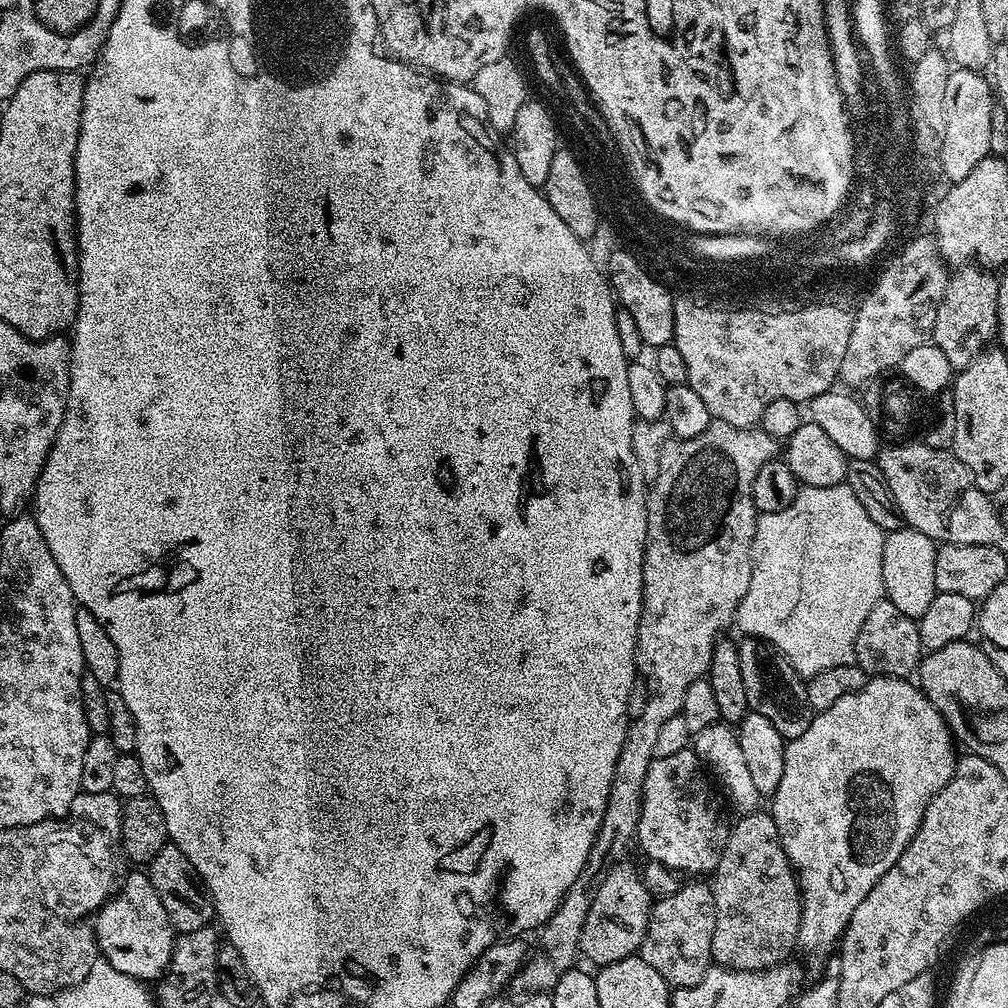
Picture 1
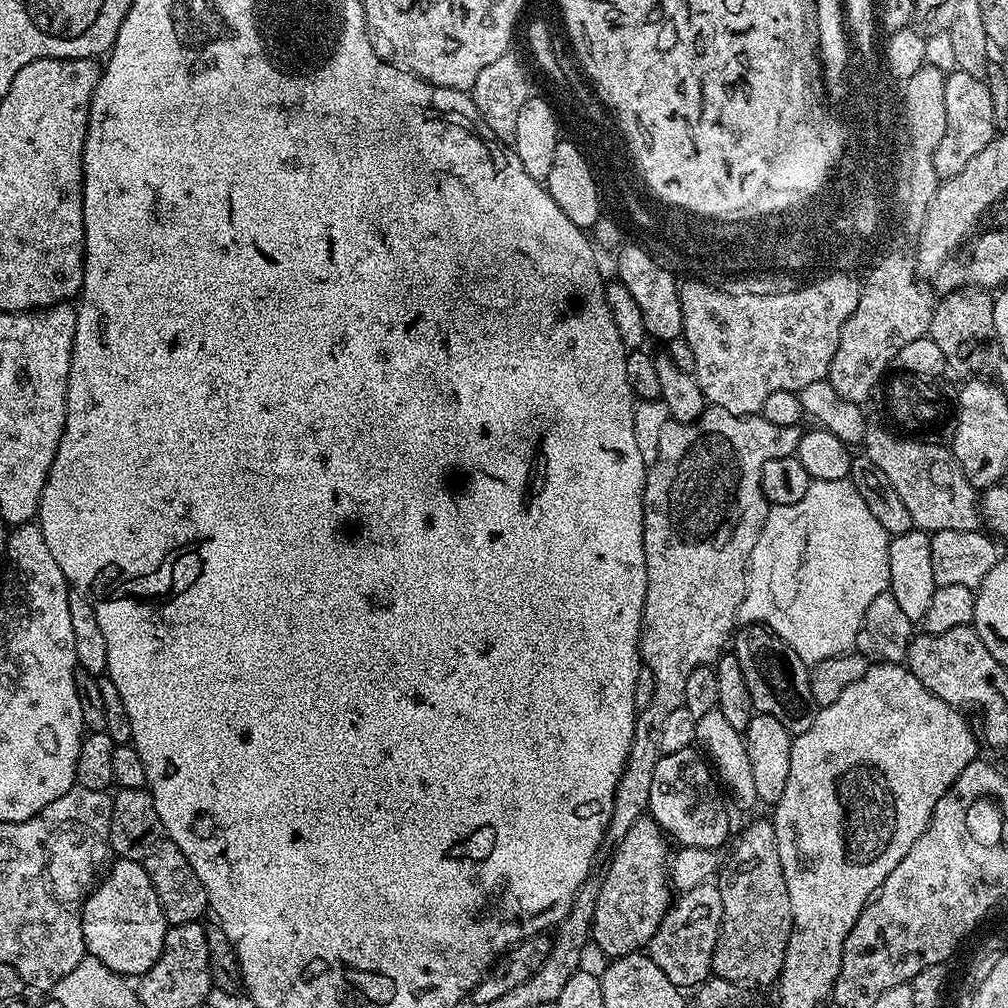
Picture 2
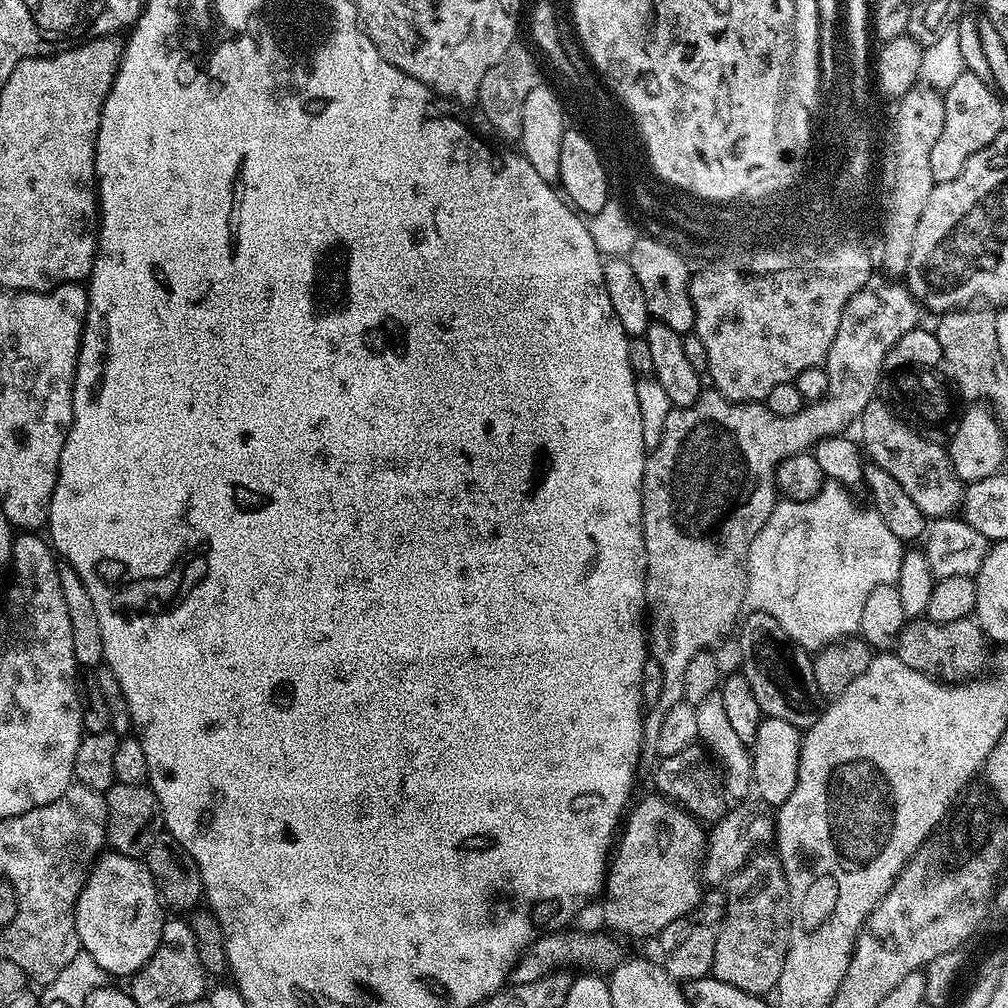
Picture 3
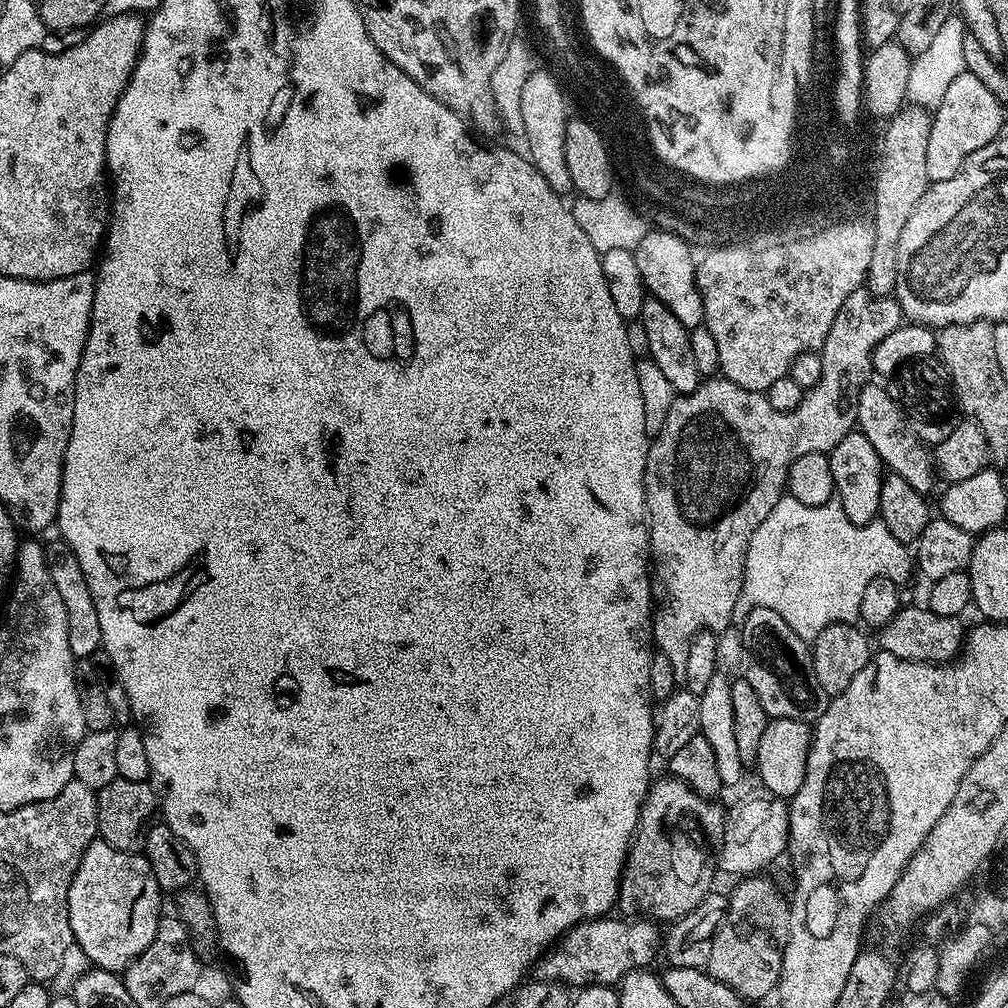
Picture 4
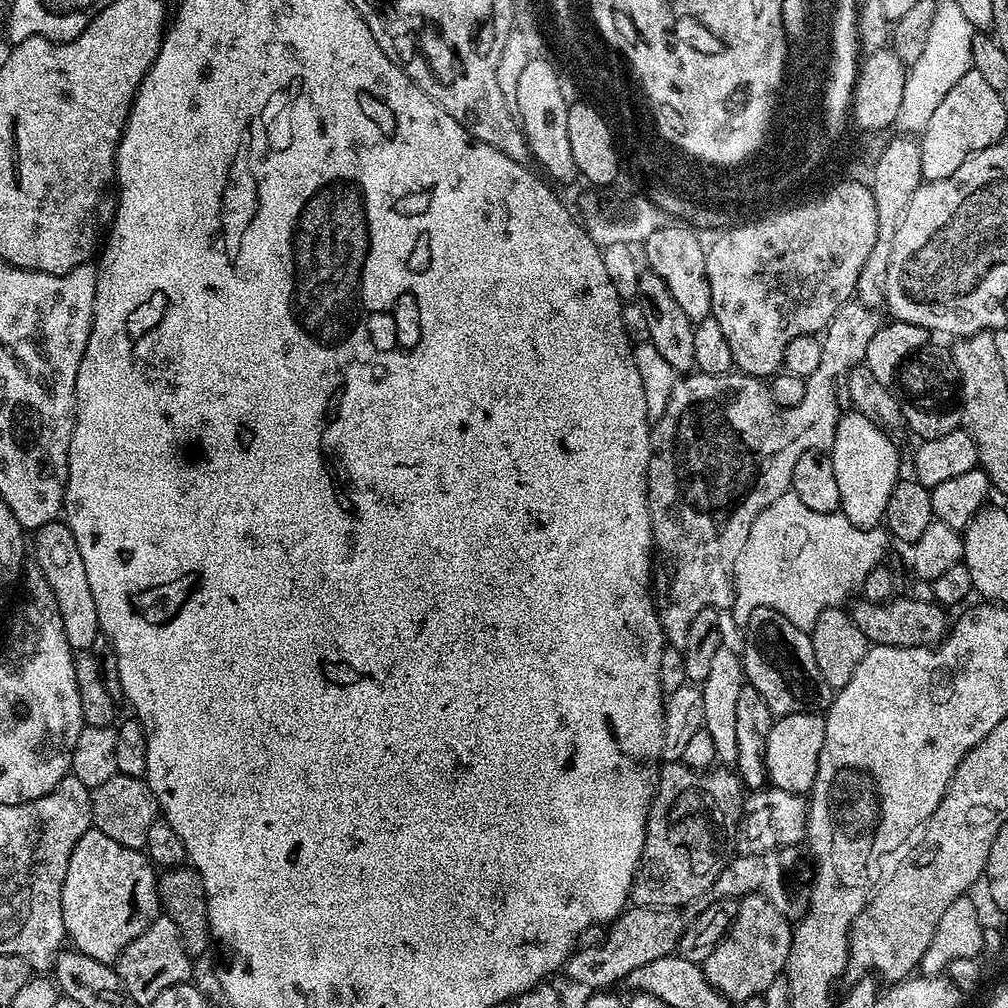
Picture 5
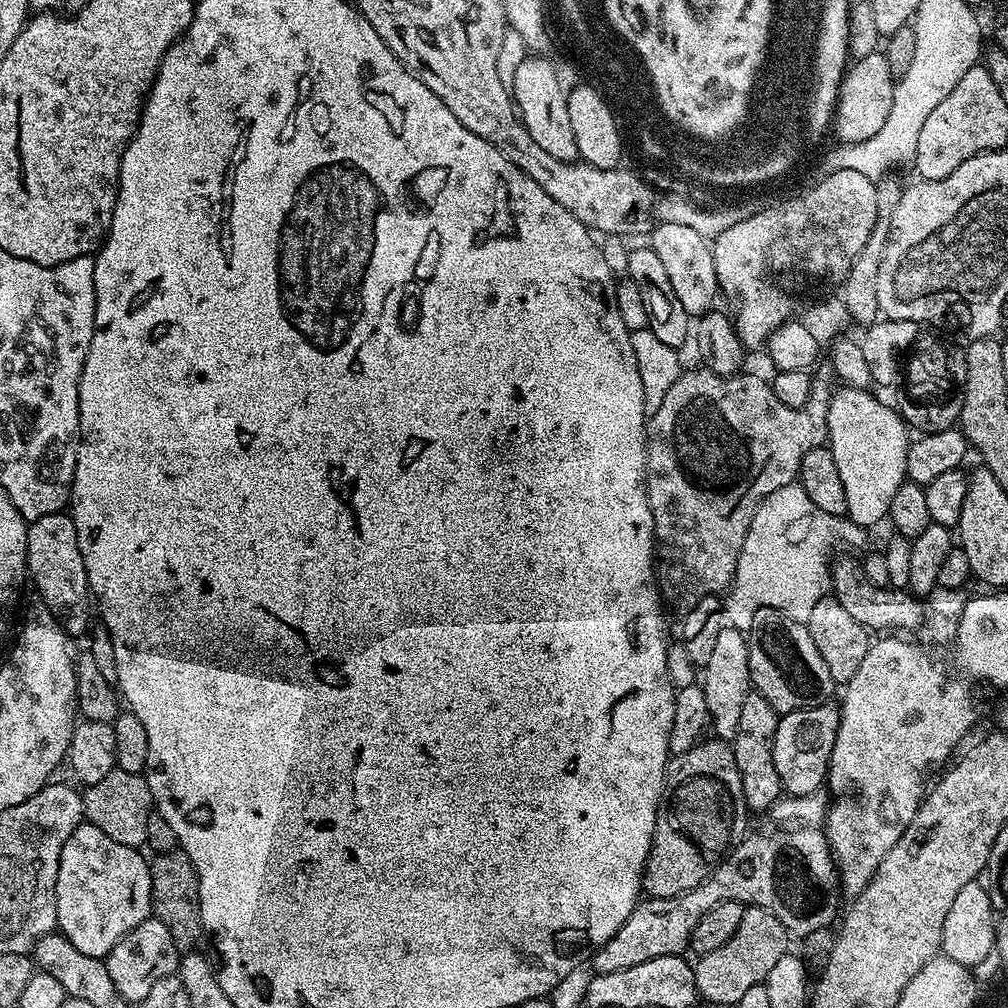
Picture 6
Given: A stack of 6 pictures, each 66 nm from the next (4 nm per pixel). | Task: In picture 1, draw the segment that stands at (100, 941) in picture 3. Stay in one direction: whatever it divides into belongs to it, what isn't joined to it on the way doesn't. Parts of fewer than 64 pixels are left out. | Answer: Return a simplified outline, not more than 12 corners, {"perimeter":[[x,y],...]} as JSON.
{"perimeter":[[147,871],[95,913],[99,955],[156,982],[176,936]]}

